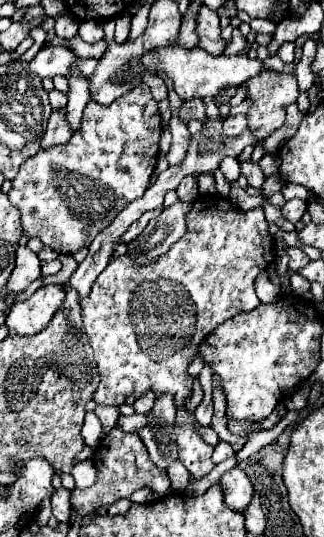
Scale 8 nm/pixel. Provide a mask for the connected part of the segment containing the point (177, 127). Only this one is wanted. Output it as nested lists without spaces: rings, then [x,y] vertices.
[[[173,112],[171,122],[169,122],[169,130],[173,134],[173,142],[171,142],[171,148],[167,152],[167,162],[169,162],[169,166],[175,166],[175,164],[181,164],[181,160],[185,158],[191,134],[187,130],[187,124],[181,122],[179,112]]]

